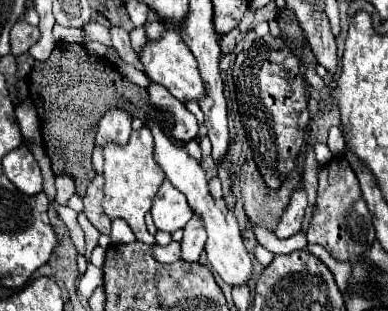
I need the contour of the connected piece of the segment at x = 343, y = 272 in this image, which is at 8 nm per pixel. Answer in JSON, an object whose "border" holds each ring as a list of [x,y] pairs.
{"border":[[[307,245],[307,251],[313,253],[315,257],[319,257],[319,259],[321,259],[321,261],[323,261],[331,271],[333,271],[335,281],[337,281],[341,293],[347,295],[347,285],[349,285],[349,279],[351,279],[351,263],[333,259],[333,257],[323,249],[323,247],[317,247],[317,245]]]}

